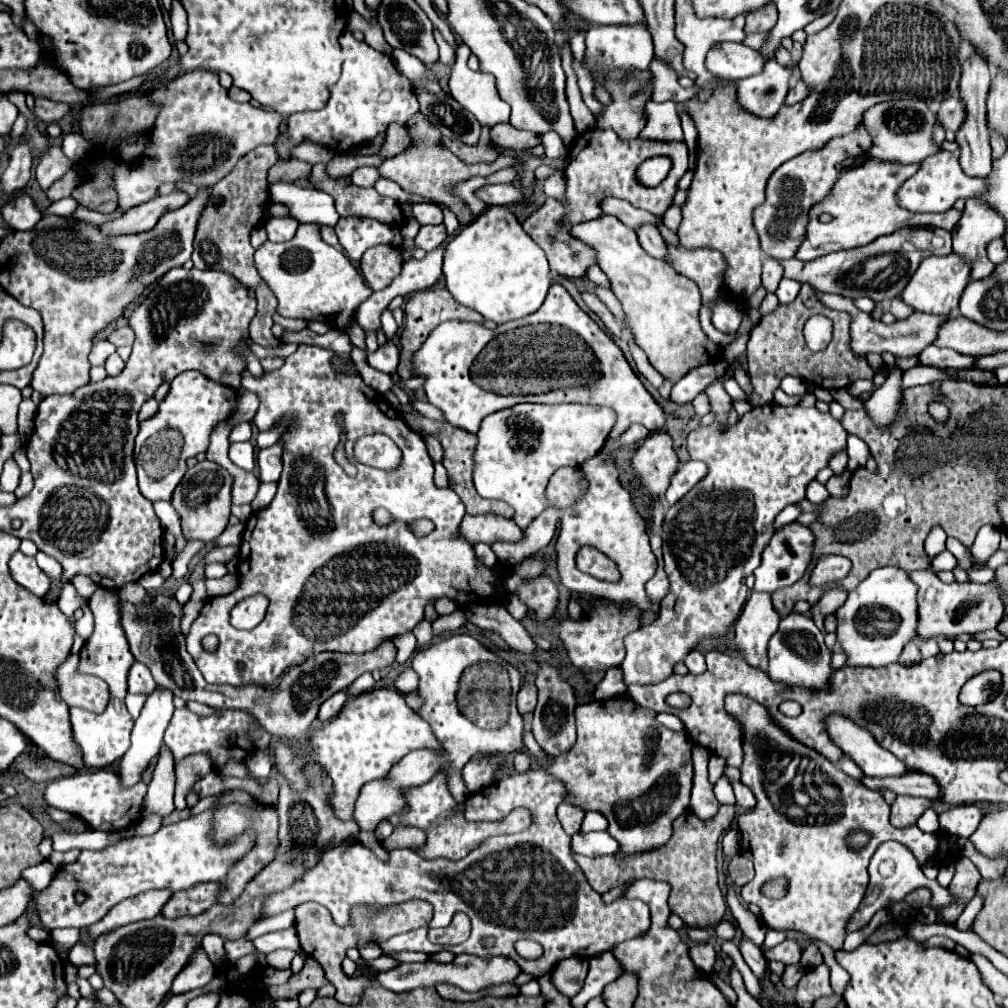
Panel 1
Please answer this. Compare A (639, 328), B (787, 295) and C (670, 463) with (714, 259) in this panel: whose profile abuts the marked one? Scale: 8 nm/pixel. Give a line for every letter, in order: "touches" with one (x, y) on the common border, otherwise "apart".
A: touches (688, 278)
B: apart
C: apart

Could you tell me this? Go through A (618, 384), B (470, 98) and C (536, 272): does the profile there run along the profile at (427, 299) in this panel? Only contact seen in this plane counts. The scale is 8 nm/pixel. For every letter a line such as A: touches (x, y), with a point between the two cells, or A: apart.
A: touches (434, 328)
B: apart
C: touches (464, 304)

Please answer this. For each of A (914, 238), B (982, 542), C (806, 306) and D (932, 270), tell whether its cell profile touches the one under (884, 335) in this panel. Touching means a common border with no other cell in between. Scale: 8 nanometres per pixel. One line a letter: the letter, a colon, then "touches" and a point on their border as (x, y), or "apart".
A: touches (835, 293)
B: apart
C: touches (850, 323)
D: touches (929, 313)

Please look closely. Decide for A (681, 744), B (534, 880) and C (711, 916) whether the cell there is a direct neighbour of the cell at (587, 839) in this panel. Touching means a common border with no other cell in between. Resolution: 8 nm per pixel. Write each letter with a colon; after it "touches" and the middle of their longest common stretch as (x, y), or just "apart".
A: touches (614, 838)
B: touches (571, 846)
C: touches (596, 856)

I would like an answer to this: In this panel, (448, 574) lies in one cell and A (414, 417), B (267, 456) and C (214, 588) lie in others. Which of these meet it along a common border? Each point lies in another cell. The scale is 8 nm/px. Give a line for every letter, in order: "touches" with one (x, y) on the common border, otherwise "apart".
A: touches (411, 428)
B: touches (282, 459)
C: touches (226, 593)

